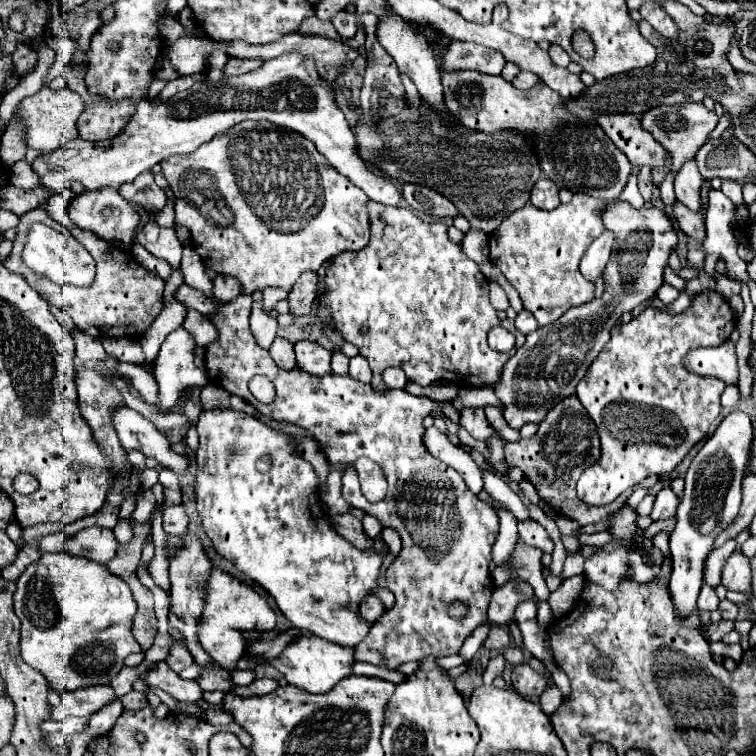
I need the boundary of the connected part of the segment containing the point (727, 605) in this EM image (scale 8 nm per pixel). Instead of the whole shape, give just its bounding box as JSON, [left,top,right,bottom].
[718,599,738,621]

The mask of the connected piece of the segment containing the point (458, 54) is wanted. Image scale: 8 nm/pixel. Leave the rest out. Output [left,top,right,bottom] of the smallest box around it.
[442,41,506,75]

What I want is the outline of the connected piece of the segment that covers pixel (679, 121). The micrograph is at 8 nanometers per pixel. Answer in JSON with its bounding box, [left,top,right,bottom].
[642,103,718,169]

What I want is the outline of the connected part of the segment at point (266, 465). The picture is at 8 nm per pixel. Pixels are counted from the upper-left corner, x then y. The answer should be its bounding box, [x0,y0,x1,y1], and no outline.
[194,409,382,647]

